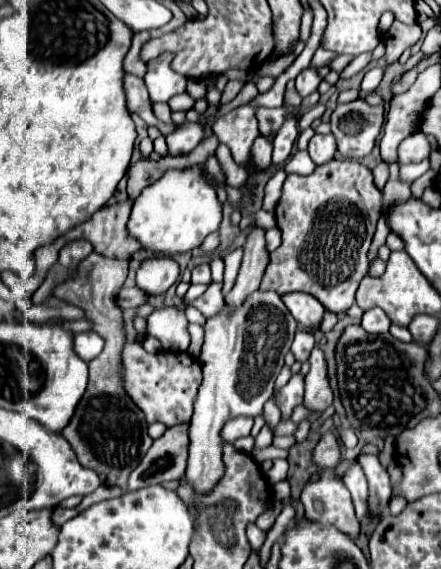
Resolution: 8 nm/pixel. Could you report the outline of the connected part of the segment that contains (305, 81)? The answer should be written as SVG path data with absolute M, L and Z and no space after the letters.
M308 67L306 71L302 71L296 77L296 89L298 89L298 93L302 97L306 97L306 95L310 95L310 93L314 93L318 89L320 81L322 81L322 77L318 75L318 71L314 67Z

